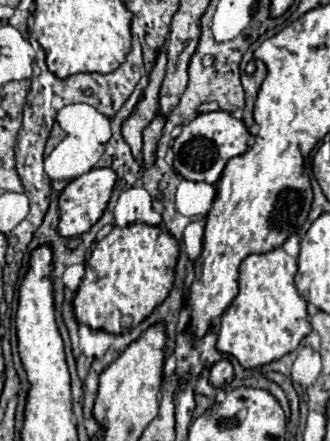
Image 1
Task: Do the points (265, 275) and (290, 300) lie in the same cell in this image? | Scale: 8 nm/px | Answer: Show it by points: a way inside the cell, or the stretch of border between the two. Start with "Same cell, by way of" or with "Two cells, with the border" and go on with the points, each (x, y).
Same cell, by way of (275, 291)

